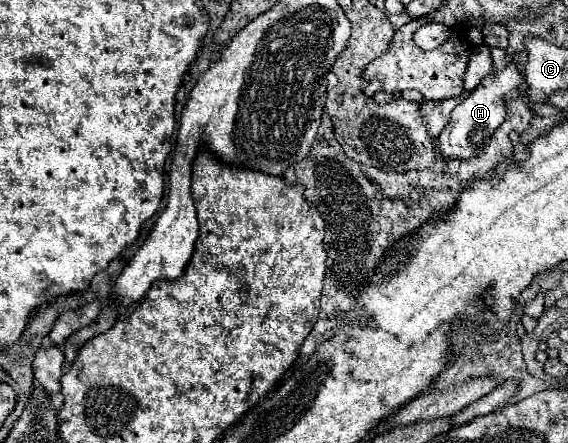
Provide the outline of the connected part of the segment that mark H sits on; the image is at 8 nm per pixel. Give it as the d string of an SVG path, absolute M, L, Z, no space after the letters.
M505 53L497 59L493 59L493 73L487 75L475 91L465 95L465 99L451 111L451 123L447 123L445 131L437 137L443 157L467 159L471 155L481 153L481 149L489 143L495 129L507 117L507 95L513 89L517 89L517 85L521 81L523 81L523 75L519 73L519 67L511 59L507 59Z

